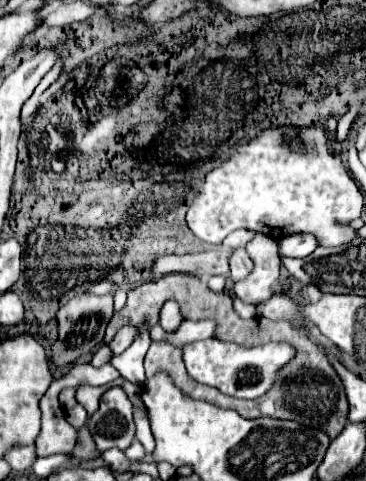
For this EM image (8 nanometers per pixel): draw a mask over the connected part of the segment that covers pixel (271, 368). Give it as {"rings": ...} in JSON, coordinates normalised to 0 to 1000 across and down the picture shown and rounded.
{"rings":[[[568,703],[552,711],[508,711],[497,719],[497,744],[514,778],[536,794],[585,802],[617,823],[639,823],[656,832],[705,832],[732,815],[732,807],[754,798],[765,769],[809,744],[809,728],[787,711],[732,711],[672,723],[596,703]]]}

